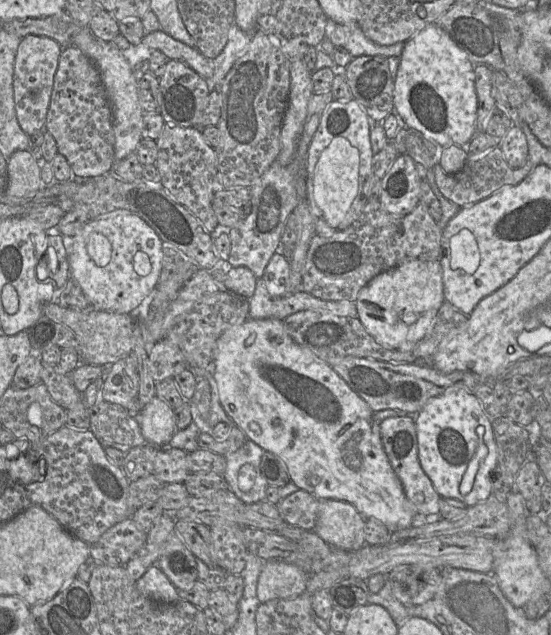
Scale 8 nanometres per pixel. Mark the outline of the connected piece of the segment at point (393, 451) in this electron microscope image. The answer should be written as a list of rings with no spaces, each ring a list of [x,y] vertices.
[[[389,417],[379,423],[379,428],[384,450],[394,472],[402,483],[406,498],[412,503],[418,514],[426,517],[437,516],[441,497],[420,465],[416,425],[413,417]]]

